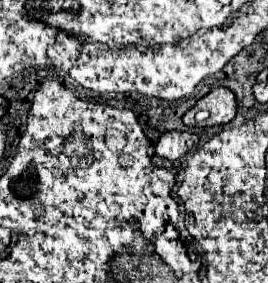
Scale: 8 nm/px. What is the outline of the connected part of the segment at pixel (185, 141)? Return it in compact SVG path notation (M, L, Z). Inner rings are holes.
M167 131L159 137L157 143L157 155L169 161L175 161L179 157L183 157L187 151L191 151L193 147L197 147L199 137L191 131Z

